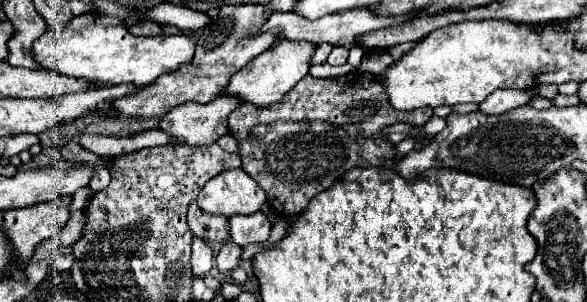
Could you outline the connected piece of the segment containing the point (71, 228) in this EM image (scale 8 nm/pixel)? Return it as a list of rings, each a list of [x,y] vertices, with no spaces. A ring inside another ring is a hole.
[[[75,211],[75,213],[71,213],[71,217],[69,217],[69,223],[55,235],[55,239],[61,243],[61,245],[71,245],[73,243],[73,239],[77,239],[81,233],[81,225],[83,225],[83,221],[85,221],[85,215],[83,215],[83,211]]]

